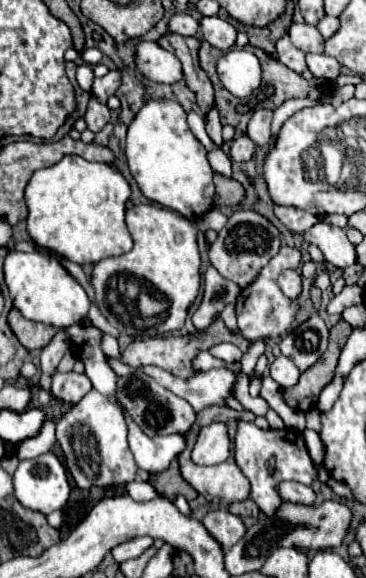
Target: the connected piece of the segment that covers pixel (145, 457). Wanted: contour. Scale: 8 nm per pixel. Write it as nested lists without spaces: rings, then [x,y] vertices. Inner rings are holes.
[[[127,413],[125,419],[129,425],[129,447],[135,455],[135,463],[147,473],[161,473],[185,449],[183,435],[167,435],[151,439],[131,421],[131,417],[127,417]]]

